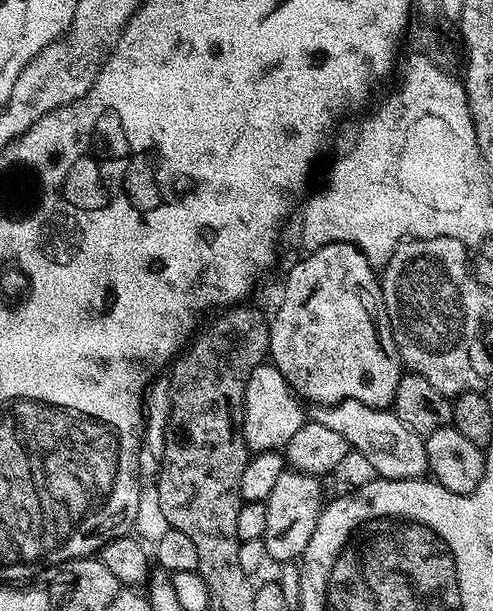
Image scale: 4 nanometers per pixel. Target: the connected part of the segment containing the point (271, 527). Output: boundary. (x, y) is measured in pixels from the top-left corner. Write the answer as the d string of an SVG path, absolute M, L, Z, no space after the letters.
M285 469L275 481L274 490L270 492L266 508L266 532L263 541L267 557L276 564L286 561L297 561L306 552L306 544L310 544L310 536L314 536L314 528L320 519L322 501L320 502L319 477L311 474L300 474L298 471Z

